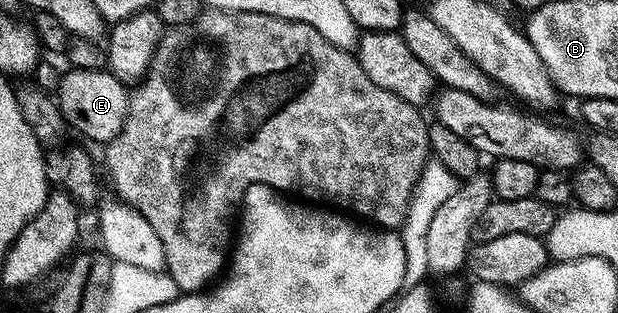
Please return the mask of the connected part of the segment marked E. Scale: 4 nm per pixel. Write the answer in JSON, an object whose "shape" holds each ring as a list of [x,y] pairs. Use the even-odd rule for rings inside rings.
{"shape":[[[75,67],[67,71],[67,75],[59,81],[58,93],[56,92],[57,105],[63,118],[84,138],[91,139],[99,145],[111,143],[120,133],[126,120],[127,88],[106,69]]]}

